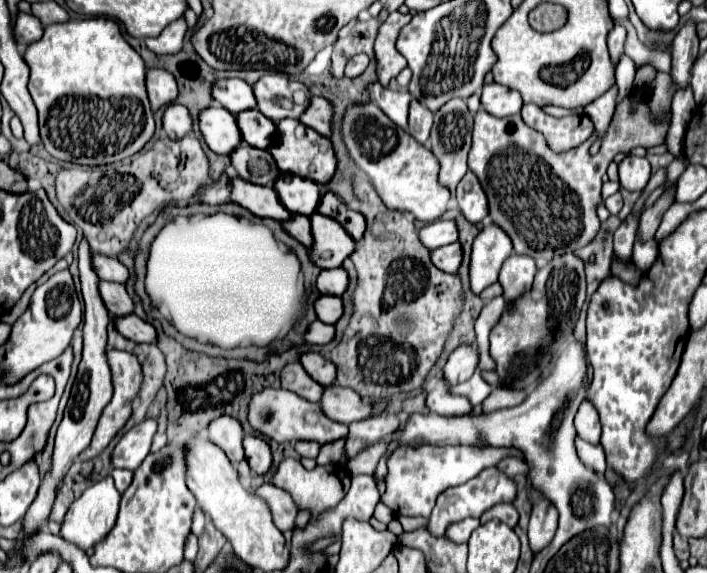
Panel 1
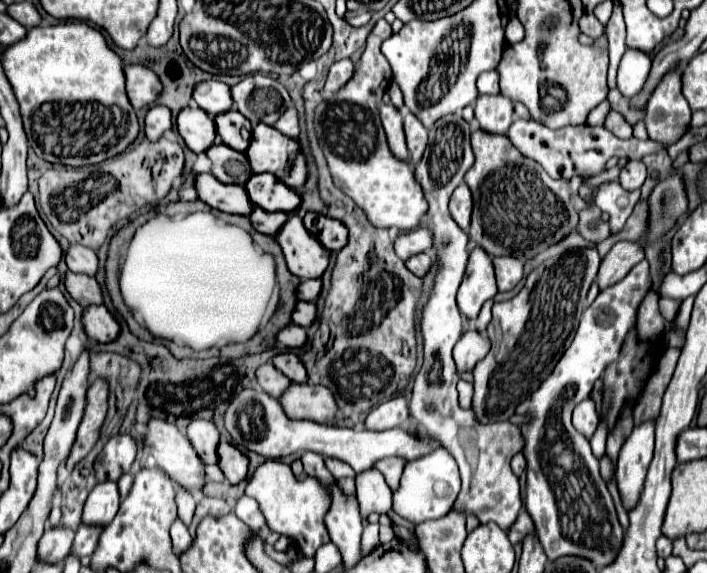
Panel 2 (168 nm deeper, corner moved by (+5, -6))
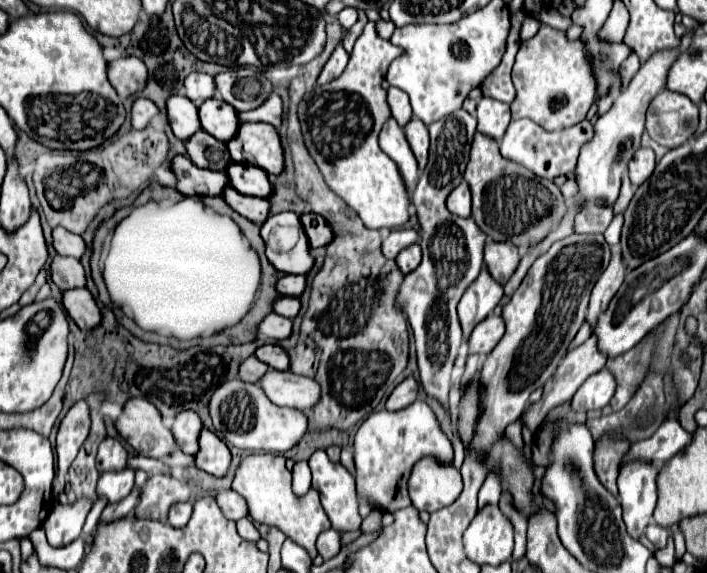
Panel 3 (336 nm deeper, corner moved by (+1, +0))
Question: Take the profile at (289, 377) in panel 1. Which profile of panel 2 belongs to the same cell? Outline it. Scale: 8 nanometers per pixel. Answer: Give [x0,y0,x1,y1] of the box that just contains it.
[257,362,293,398]

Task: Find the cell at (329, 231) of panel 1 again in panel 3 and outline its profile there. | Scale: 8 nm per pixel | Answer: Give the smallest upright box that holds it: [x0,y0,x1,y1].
[261,212,313,274]

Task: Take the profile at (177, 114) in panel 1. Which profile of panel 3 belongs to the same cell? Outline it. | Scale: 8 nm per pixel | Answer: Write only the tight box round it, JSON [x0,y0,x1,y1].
[131,98,159,130]

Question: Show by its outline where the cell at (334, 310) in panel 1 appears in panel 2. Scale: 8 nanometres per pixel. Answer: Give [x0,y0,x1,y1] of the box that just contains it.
[293,302,317,328]

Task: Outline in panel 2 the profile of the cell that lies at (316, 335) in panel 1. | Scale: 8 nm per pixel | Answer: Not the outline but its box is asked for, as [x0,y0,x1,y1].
[277,328,307,348]

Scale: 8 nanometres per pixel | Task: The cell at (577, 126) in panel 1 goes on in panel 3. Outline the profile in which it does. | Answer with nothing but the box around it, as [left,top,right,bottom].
[501,120,593,178]

